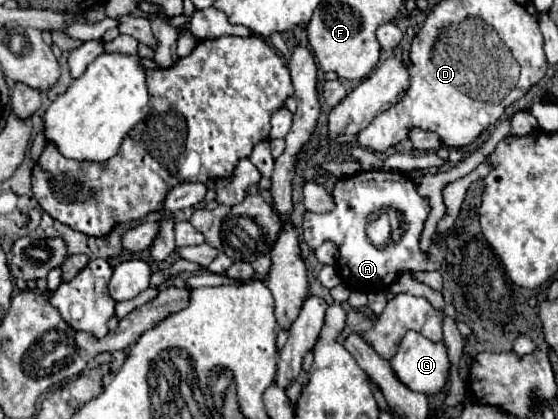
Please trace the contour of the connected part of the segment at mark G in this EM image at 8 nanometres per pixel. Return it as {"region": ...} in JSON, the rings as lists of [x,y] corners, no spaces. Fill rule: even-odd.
{"region":[[[408,330],[402,338],[402,342],[398,344],[398,352],[390,358],[390,366],[396,374],[396,378],[408,386],[414,392],[422,392],[426,396],[430,394],[438,394],[438,390],[442,390],[446,386],[448,374],[450,374],[450,358],[448,358],[448,348],[444,342],[432,342],[428,338],[424,338],[422,334]]]}

